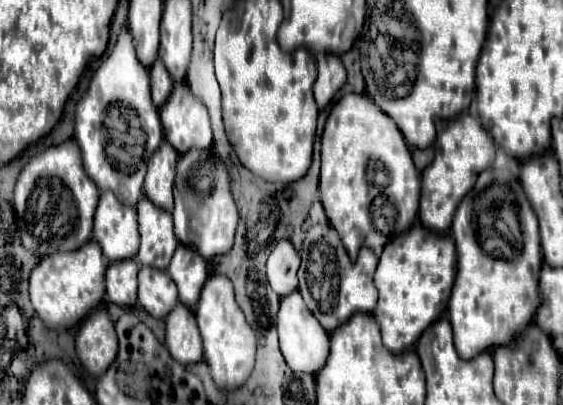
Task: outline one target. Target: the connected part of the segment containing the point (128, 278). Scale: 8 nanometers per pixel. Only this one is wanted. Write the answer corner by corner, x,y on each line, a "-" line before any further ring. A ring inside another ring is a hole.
133,259
111,263
107,269
107,299
121,307
133,307
137,303
137,271
139,265

